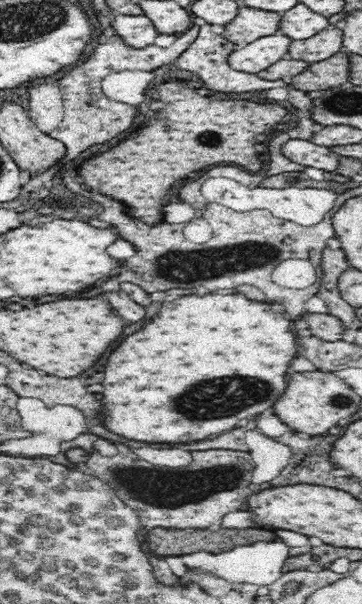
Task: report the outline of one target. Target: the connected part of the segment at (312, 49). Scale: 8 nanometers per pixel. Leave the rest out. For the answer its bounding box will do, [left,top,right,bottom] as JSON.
[286,26,343,63]

